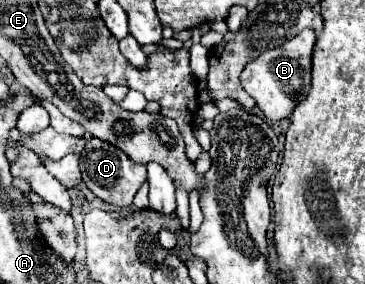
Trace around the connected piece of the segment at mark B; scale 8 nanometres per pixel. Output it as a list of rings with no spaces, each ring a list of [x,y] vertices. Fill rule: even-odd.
[[[306,28],[304,32],[300,32],[300,36],[290,38],[280,48],[262,52],[256,60],[248,62],[246,68],[242,70],[240,80],[242,80],[244,90],[256,100],[258,108],[264,112],[264,116],[270,122],[288,118],[292,114],[294,106],[308,94],[314,44],[316,44],[316,34],[310,28]]]

